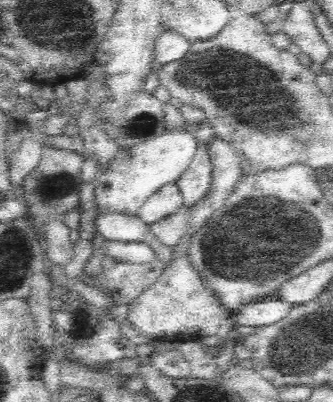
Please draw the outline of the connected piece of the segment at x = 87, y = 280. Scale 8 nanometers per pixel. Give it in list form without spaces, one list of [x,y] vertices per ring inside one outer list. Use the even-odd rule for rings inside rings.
[[[158,257],[140,265],[118,263],[112,269],[102,271],[102,279],[84,275],[84,287],[94,287],[106,293],[112,297],[112,303],[116,307],[122,307],[136,301],[150,285],[154,285],[164,269],[166,263],[162,263]]]

